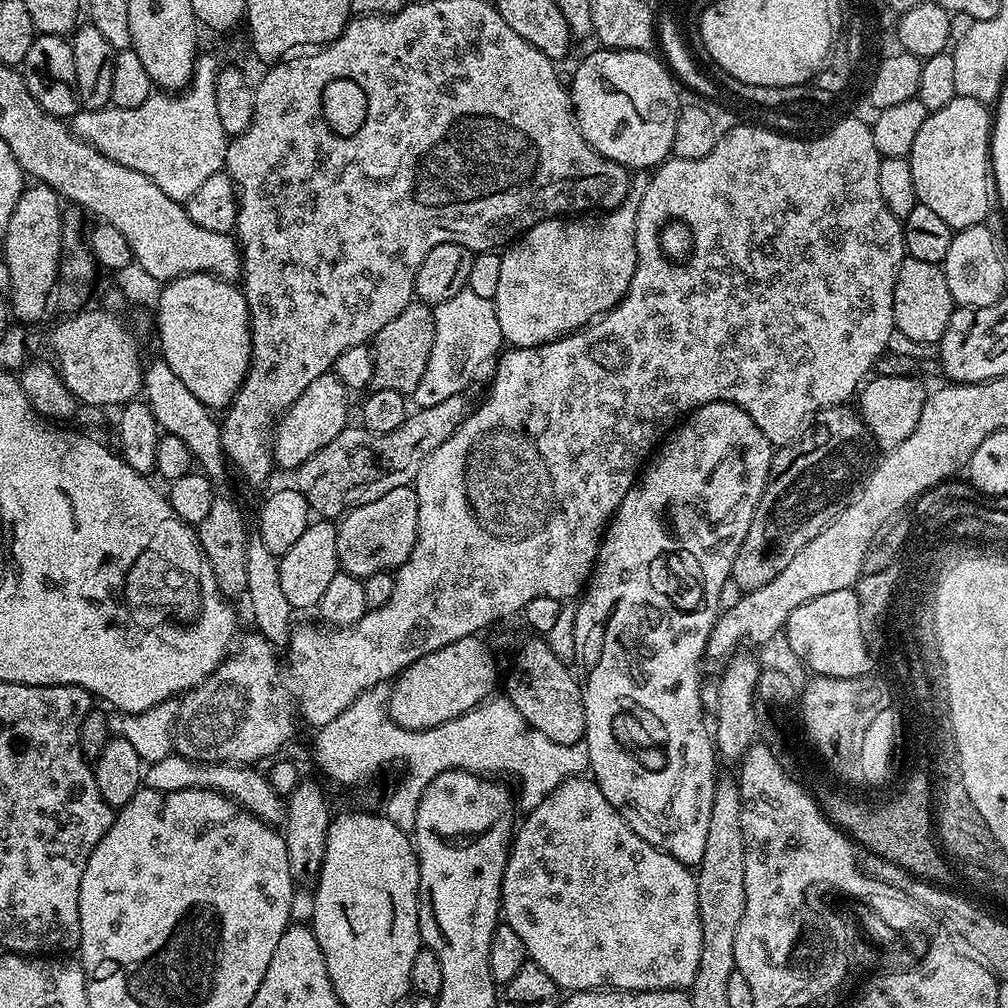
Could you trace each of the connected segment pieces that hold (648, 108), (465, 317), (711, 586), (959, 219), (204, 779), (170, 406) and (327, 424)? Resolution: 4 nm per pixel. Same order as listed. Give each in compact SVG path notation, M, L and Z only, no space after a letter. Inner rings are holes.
M601 47L599 51L590 53L577 66L576 73L572 76L572 84L570 80L572 111L576 114L576 125L588 145L606 159L618 162L629 170L655 169L672 156L674 122L678 122L682 103L682 97L676 93L677 81L667 63L659 55L652 56L651 51L606 47Z
M467 289L454 294L446 302L435 305L432 313L435 324L433 349L430 350L421 381L410 394L417 409L438 406L450 396L470 389L468 387L471 386L476 371L483 366L484 360L491 361L506 344L502 326L498 326L495 303Z
M719 400L696 409L655 449L654 455L647 461L643 471L639 473L634 487L616 507L616 513L608 521L607 528L604 529L604 538L600 541L600 552L596 556L595 569L575 605L575 663L580 664L581 670L584 671L580 689L586 714L583 740L588 744L588 767L591 779L596 781L602 794L606 794L606 802L610 802L610 806L614 806L614 810L618 810L618 814L622 814L622 818L632 827L634 834L638 834L643 840L650 842L650 846L662 849L678 862L689 866L699 865L702 850L706 850L706 830L710 826L710 806L714 802L714 790L718 779L717 773L715 774L718 758L714 749L714 740L710 735L709 725L708 728L704 725L704 704L700 701L700 658L705 657L705 646L708 643L712 627L715 625L716 617L722 611L720 595L724 592L724 583L726 585L729 583L734 558L746 538L746 530L750 530L754 510L762 498L762 490L768 481L768 471L772 465L773 455L774 446L768 441L766 434L762 434L762 430L758 430L758 426L754 426L754 418L750 418L750 414L746 414L738 406ZM619 712L629 712L636 719L637 726L660 747L660 756L664 759L660 768L647 768L638 757L631 756L620 745L615 728L615 716Z
M956 96L942 110L930 112L906 159L914 174L919 203L930 206L953 230L985 223L990 200L989 144L992 119L989 109L974 98Z
M170 755L158 758L158 762L148 764L143 769L143 787L153 788L159 792L177 792L187 788L209 788L219 792L221 796L228 796L233 804L238 804L252 813L265 825L276 826L283 821L286 815L285 801L270 786L267 775L252 766L242 764L199 764L185 756Z
M155 359L146 364L142 372L144 377L143 399L150 406L157 425L167 435L182 438L182 442L186 442L199 471L203 472L209 480L219 482L227 472L230 472L230 468L226 463L217 417L212 417L215 415L208 407L202 402L198 402L198 398L194 398L194 394L190 394L190 390L186 390L182 378L178 378L178 374L174 374L174 370L170 370L170 366L165 360Z
M334 375L319 376L298 394L283 416L277 419L272 434L272 462L277 469L294 470L302 462L306 462L320 447L326 446L331 439L342 434L349 427L348 420L349 389Z

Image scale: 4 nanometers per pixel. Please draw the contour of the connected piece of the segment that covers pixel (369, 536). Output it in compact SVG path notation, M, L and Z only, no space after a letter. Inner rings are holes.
M415 487L395 488L382 498L374 498L344 513L336 530L341 541L340 563L351 576L372 576L375 572L395 570L404 564L414 548L418 530L418 502Z

